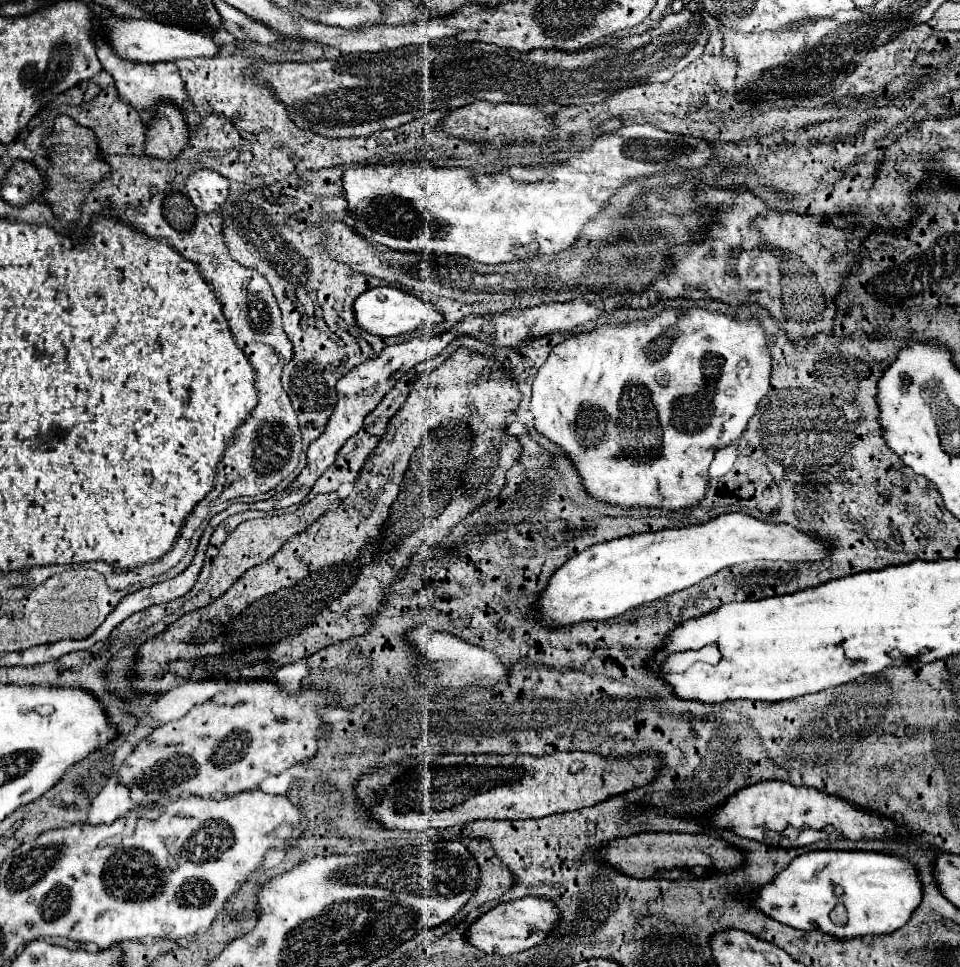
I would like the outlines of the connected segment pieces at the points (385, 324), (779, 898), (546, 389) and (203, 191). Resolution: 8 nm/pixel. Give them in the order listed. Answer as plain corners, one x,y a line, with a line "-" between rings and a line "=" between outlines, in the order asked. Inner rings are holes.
372,288
364,294
358,296
358,300
354,302
354,312
356,312
356,322
362,330
376,334
376,336
400,336
400,334
408,334
414,332
420,326
438,326
444,322
444,316
438,308
434,308
432,304
424,302
422,298
408,294
400,288
=
812,850
806,852
798,858
794,858
790,862
790,866
786,866
774,880
774,884
766,884
758,890
758,894
754,894
754,904
768,916
772,916
774,920
788,924
792,928
800,928
800,930
820,930
826,934
832,934
836,938
858,938
858,936
876,936
876,934
890,934
898,928
902,928
914,908
918,908
918,904
922,902
922,894
924,894
924,886
918,874
918,868
912,860
904,858
904,856
894,856
894,854
886,854
886,852
864,852
864,850
-
836,886
842,888
842,894
838,896
834,890
-
836,904
844,904
846,908
846,924
844,926
836,926
830,920
830,912
836,908
=
668,308
668,310
662,310
660,316
656,316
654,320
650,322
634,322
634,324
606,324
606,326
598,326
594,328
592,332
582,332
582,334
574,334
572,338
564,340
562,344
554,346
548,360
544,362
544,366
538,370
536,378
534,378
534,384
532,384
532,402
530,402
530,412
534,416
534,428
546,436
550,442
554,442
562,452
564,456
572,462
572,466
576,468
580,480
582,480
582,486
584,490
594,498
594,500
600,500
612,508
620,508
620,510
640,510
640,508
646,508
646,510
664,510
664,512
678,512
678,510
684,510
688,506
694,506
698,504
702,498
704,498
704,492
706,492
706,482
708,482
708,468
710,468
710,462
714,460
714,452
732,444
734,440
738,440
744,432
746,432
746,426
748,426
748,420
756,414
756,408
758,408
758,402
764,398
764,394
768,392
768,386
770,386
770,352
766,348
766,338
764,338
764,330
760,328
758,322
750,320
750,322
736,322
724,314
718,314
718,312
708,312
708,310
702,310
702,308
686,308
686,310
680,310
680,308
=
198,170
186,180
186,196
204,214
216,212
216,206
224,206
230,192
230,182
212,170

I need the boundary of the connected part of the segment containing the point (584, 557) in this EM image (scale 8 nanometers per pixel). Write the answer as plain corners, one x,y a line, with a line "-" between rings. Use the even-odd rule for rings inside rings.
720,514
718,518
686,528
670,528
594,544
570,558
554,572
536,610
548,626
566,626
584,620
608,620
640,604
654,602
698,584
722,568
752,560
820,560
828,546
788,524
766,524
748,514

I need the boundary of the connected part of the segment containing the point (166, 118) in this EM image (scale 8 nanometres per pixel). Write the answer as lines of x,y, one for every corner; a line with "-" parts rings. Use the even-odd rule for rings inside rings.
162,104
146,130
146,154
162,160
176,160
188,144
184,116
172,104

